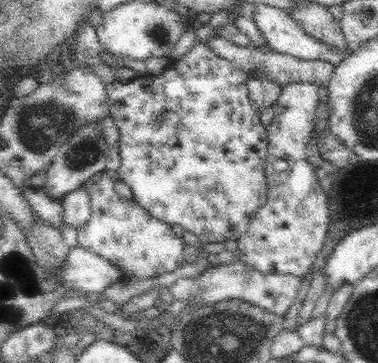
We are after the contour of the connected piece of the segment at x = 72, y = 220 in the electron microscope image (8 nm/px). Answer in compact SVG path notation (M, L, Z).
M79 187L73 193L65 195L61 202L61 226L59 229L63 231L67 229L83 228L83 225L89 221L91 215L91 205L89 205L89 197L84 187Z

